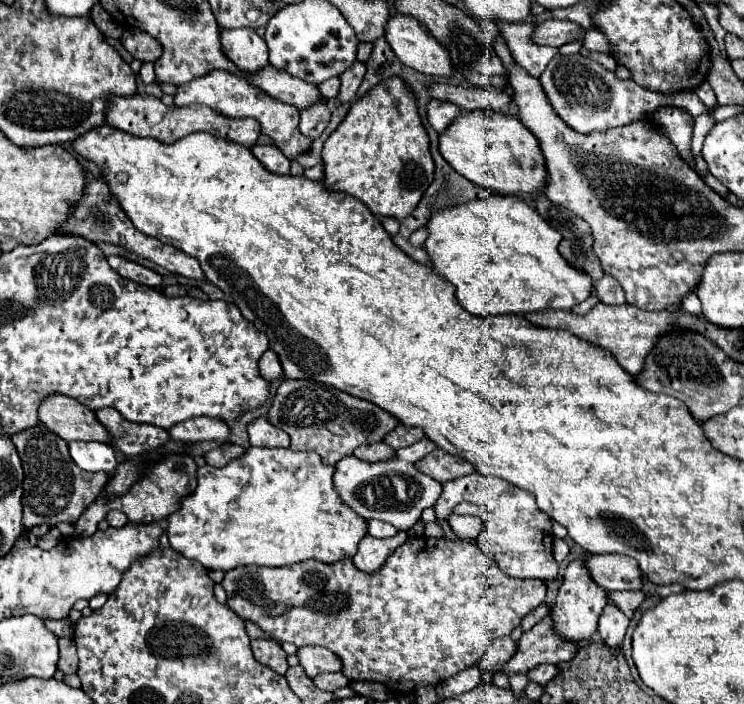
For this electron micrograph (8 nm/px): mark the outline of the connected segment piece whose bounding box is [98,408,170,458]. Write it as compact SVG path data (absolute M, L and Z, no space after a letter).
M114 408L98 410L98 418L100 422L104 422L104 426L108 426L112 434L112 446L118 448L128 458L144 452L152 452L170 438L164 428L152 424L128 422Z

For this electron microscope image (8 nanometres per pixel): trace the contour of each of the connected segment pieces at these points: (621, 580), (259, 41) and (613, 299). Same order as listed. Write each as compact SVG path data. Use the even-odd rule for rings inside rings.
M592 554L586 558L586 568L592 580L606 592L642 588L642 574L632 558L620 554Z
M222 30L220 42L224 54L242 72L254 74L268 66L268 48L264 38L260 38L256 30Z
M604 274L604 276L596 282L594 288L596 288L598 300L604 302L604 304L616 306L616 304L624 304L624 302L626 302L626 300L624 300L624 290L622 290L620 282L616 282L616 278L612 278L612 276L608 276L608 274Z

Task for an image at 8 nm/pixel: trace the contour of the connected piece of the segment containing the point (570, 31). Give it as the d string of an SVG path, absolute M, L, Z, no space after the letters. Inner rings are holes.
M542 20L536 24L532 42L540 46L562 46L572 40L584 40L584 30L576 22L562 22L562 20Z

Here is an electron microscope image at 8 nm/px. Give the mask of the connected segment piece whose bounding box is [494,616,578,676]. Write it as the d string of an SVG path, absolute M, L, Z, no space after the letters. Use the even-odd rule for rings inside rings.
M546 616L532 630L522 634L522 638L516 642L514 656L494 674L524 674L538 664L556 664L574 658L576 650L578 646L572 646L572 642L560 642L554 636L552 620L550 616Z

